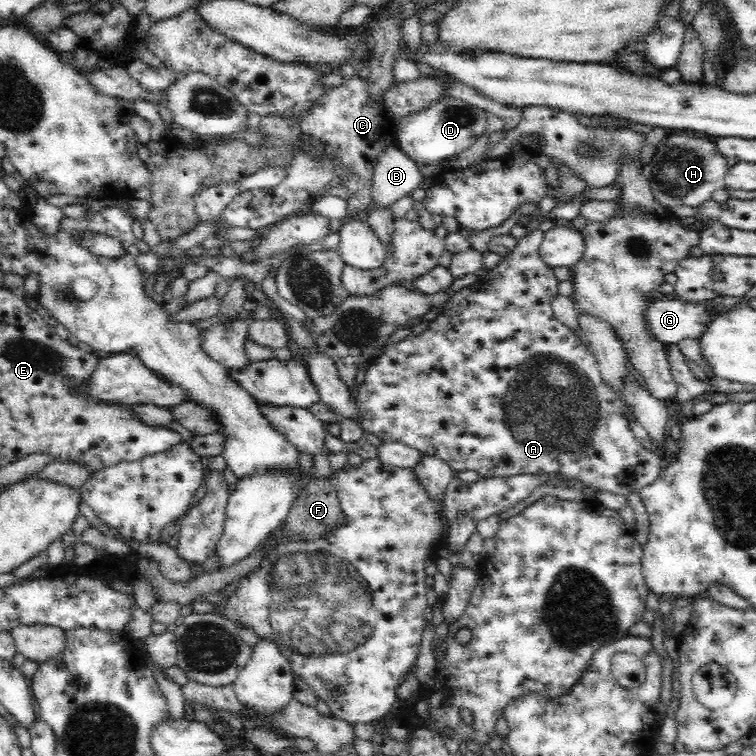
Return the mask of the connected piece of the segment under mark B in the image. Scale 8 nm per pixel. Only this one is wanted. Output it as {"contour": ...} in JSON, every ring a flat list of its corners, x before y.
{"contour":[[390,144,374,166,369,209,388,210,396,200,410,196,414,189,421,187,423,180,416,161]]}

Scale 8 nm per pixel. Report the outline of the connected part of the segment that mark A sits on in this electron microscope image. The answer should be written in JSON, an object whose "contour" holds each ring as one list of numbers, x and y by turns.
{"contour":[[541,229,529,232,518,241,518,246,506,260,502,259,498,265,490,269,476,282,464,286,456,291,451,299,441,306,437,317,428,323,428,329,418,336,410,335,389,347,377,358,377,361,369,367,365,374,364,383,358,389,358,397,355,398,357,409,361,414,361,424,364,434,373,434,382,439,384,443,396,442,414,448,428,456,444,460,452,471,474,471,480,479,492,477,511,477,517,474,544,474,552,473,556,476,568,478,578,477,580,482,586,482,590,486,608,490,614,494,628,496,631,492,639,491,644,486,652,484,660,472,662,466,658,458,648,454,640,448,629,424,624,419,624,403,620,395,614,395,614,391,604,387,600,378,598,367,591,350,586,343,578,337,574,329,562,324,551,309,550,298,558,293,558,279,554,278,552,267,546,265,546,276,538,278,542,272,544,261,539,253,540,244,544,238]]}

